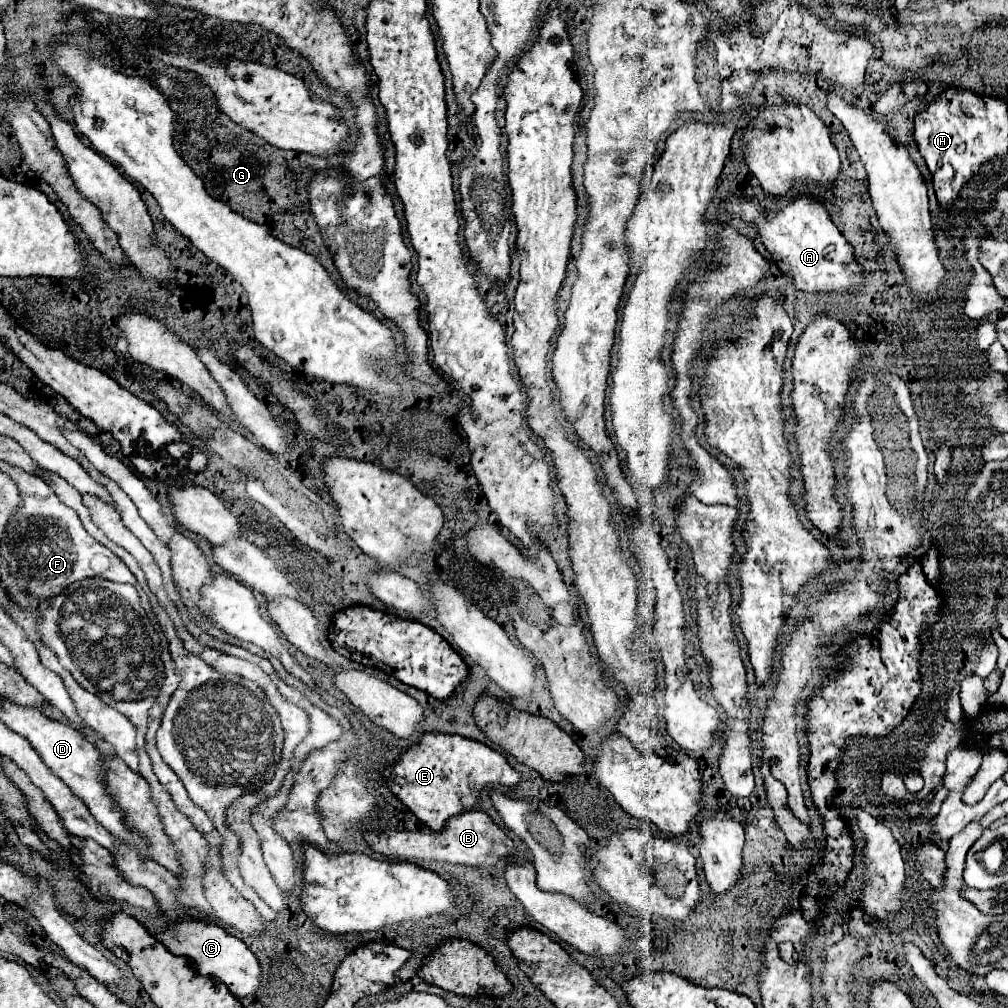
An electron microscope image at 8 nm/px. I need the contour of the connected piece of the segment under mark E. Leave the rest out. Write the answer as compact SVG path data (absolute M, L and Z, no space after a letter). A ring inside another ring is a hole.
M425 732L397 762L385 768L385 786L405 804L421 822L439 832L455 814L473 810L477 794L491 784L517 786L521 776L507 764L505 756L495 752L483 742L451 736L441 732Z

